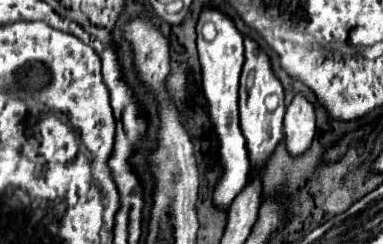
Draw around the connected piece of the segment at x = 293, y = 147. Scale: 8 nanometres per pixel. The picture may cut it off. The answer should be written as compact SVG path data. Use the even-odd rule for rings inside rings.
M297 95L293 103L287 107L283 133L285 147L291 157L301 157L303 153L307 153L315 137L315 109L305 97Z

